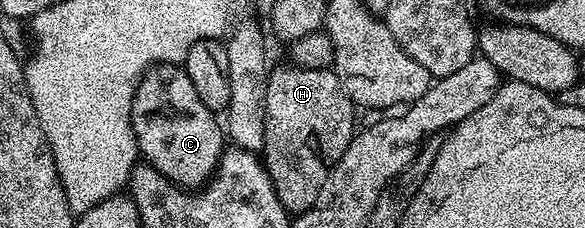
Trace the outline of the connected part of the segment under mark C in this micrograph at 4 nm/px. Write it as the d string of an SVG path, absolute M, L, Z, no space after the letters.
M157 64L149 66L148 71L140 77L138 88L132 101L132 127L136 137L137 151L143 161L153 166L162 176L181 188L200 188L211 178L220 158L226 149L226 134L216 123L217 115L202 104L190 76L180 64Z

